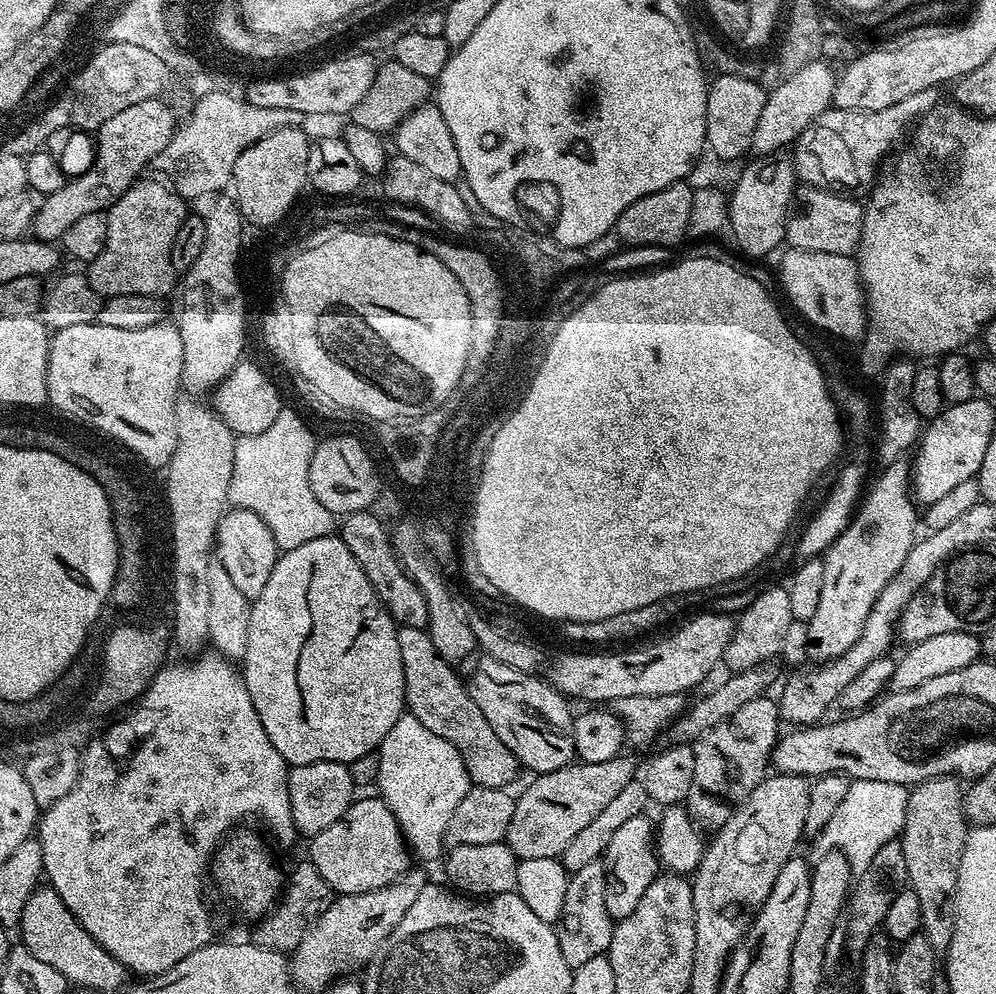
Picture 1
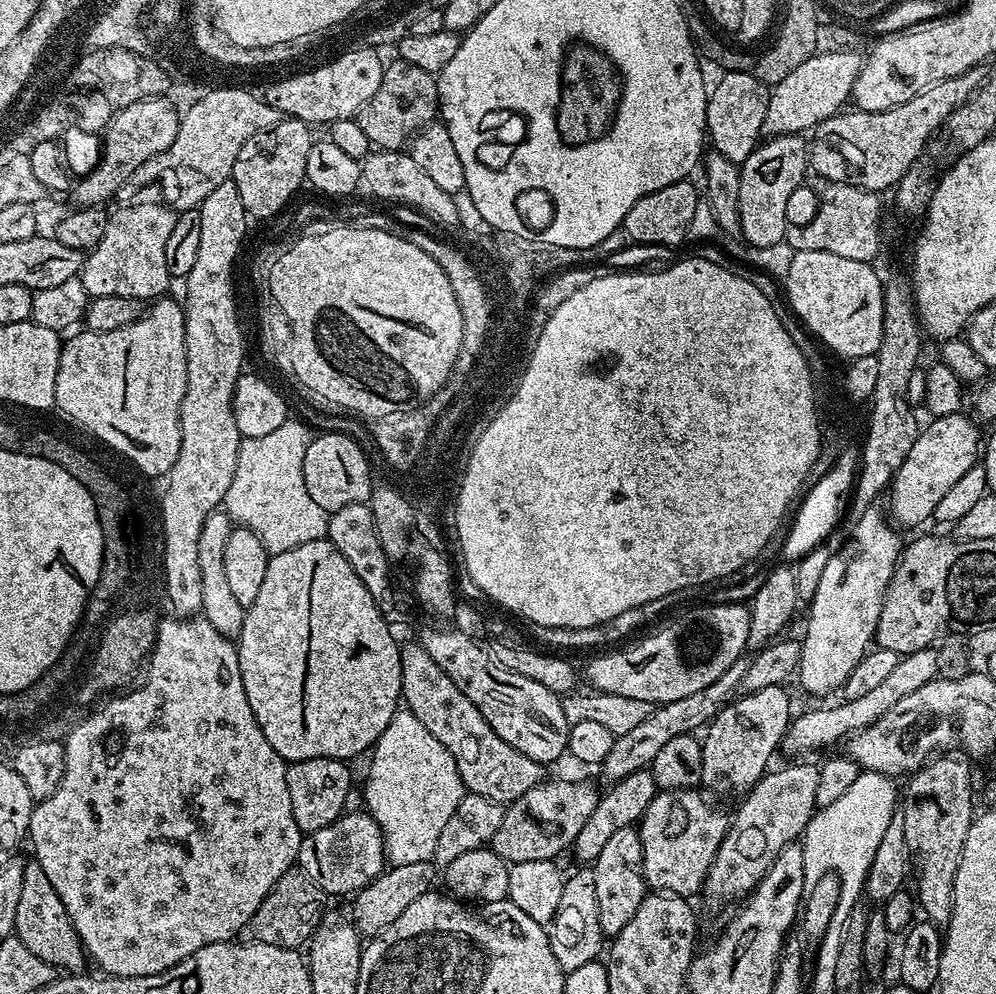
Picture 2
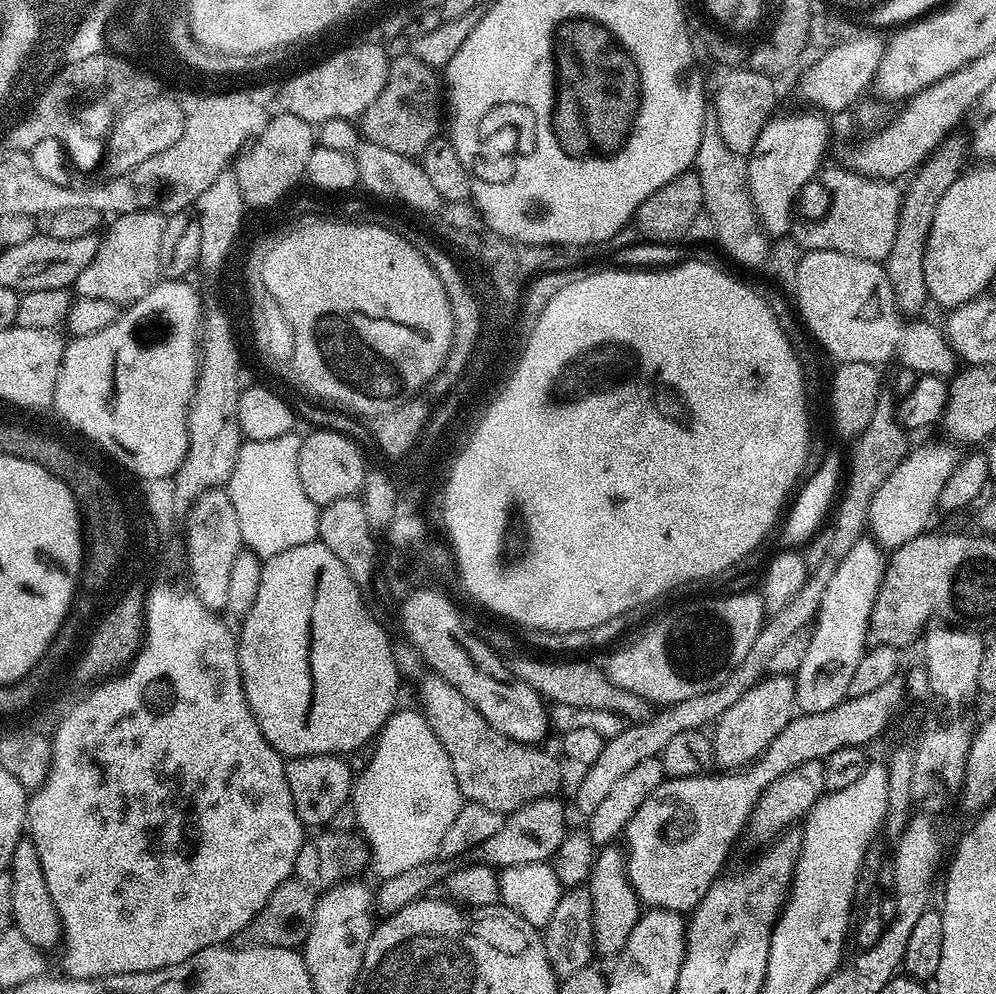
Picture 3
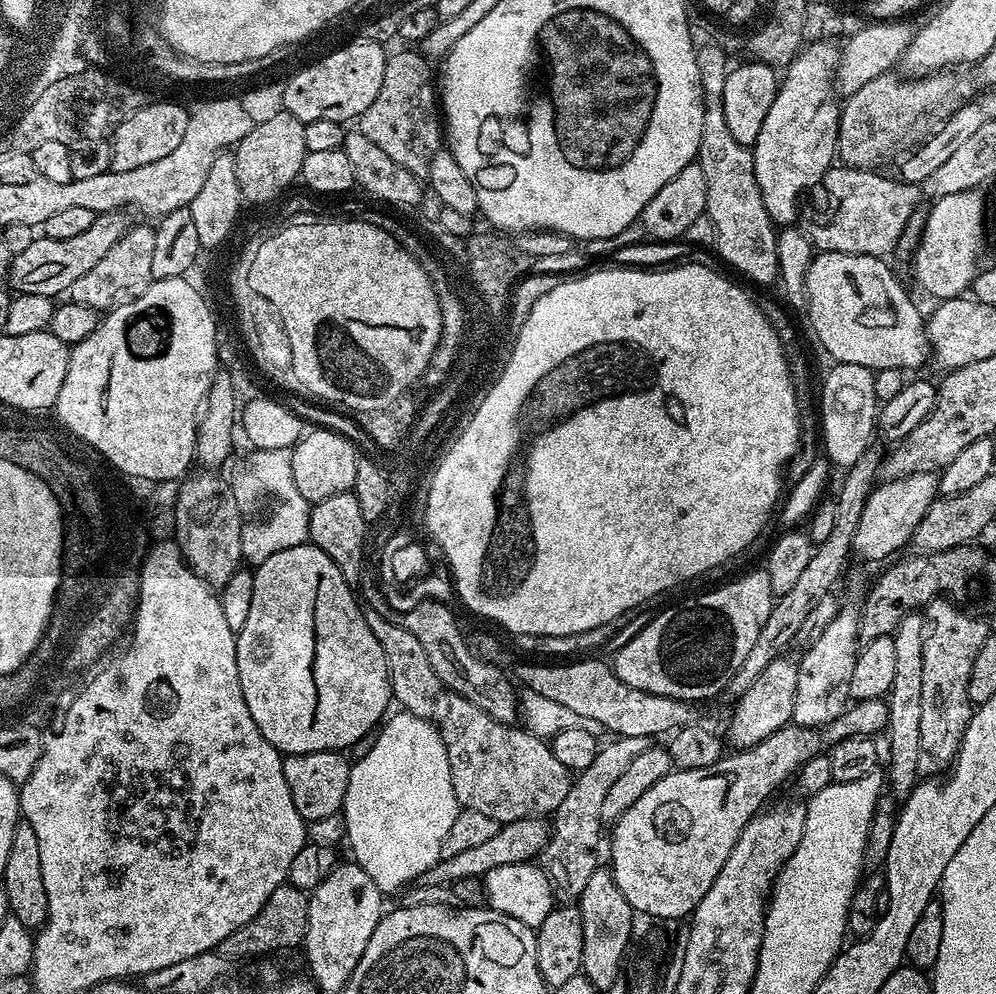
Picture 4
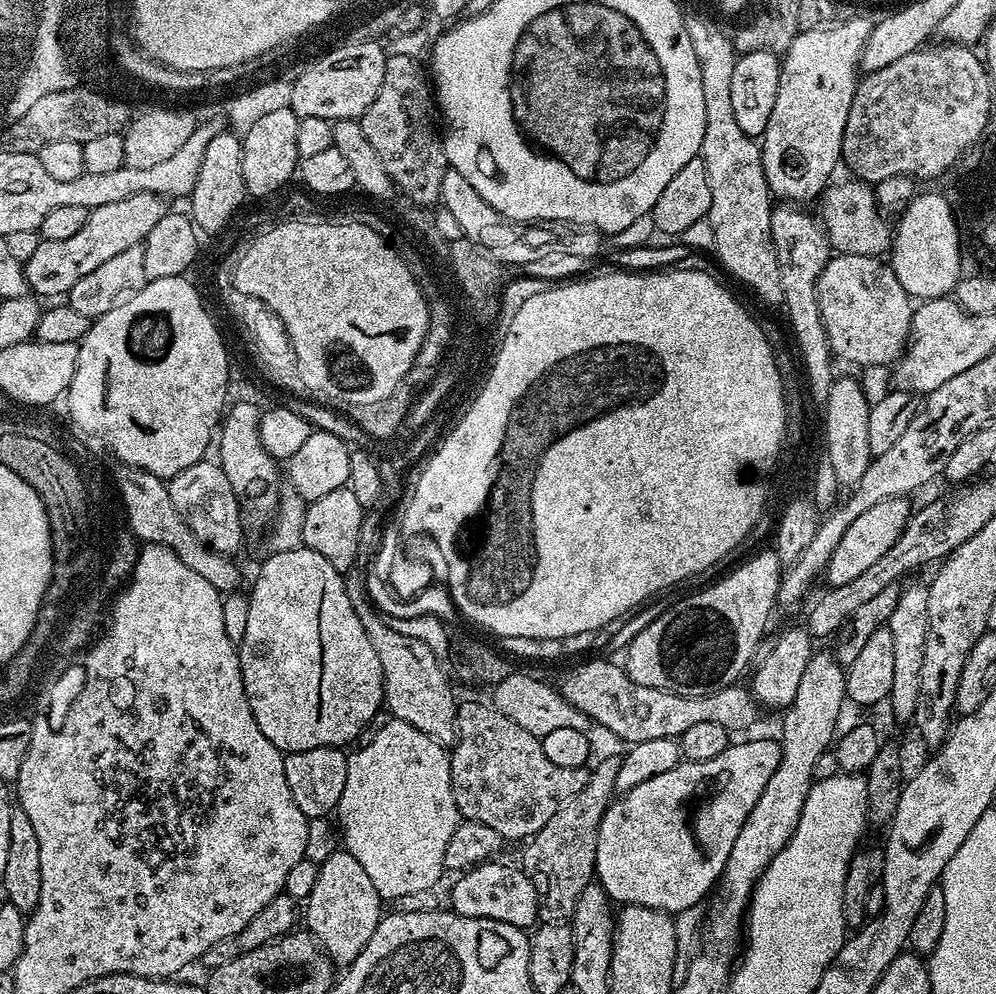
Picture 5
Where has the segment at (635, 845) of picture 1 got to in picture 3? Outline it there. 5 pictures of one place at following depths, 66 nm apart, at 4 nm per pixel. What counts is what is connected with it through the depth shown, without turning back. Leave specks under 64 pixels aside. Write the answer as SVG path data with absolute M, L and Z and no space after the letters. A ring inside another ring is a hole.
M604 846L595 853L592 872L586 881L586 887L592 903L592 922L594 924L595 955L619 956L622 946L626 946L626 938L630 938L630 930L638 923L642 915L642 905L636 892L630 886L628 862L625 853L616 846Z

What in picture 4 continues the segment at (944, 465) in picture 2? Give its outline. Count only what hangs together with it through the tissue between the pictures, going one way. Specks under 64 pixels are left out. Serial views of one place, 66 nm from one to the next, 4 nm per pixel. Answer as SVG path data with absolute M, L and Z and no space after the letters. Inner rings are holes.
M930 472L910 473L904 479L877 483L868 496L866 506L862 510L862 518L858 518L858 530L854 530L852 539L853 553L864 560L887 561L895 557L895 552L911 541L918 522L922 522L927 508L937 497L938 480Z

